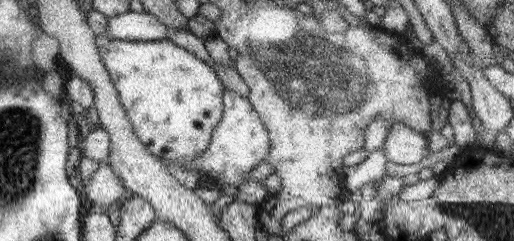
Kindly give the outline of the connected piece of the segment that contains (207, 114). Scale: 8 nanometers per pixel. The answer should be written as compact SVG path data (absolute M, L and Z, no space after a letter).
M96 38L102 65L114 83L136 139L148 153L166 162L182 160L182 164L190 163L206 148L222 115L223 86L212 68L169 39L128 41Z

